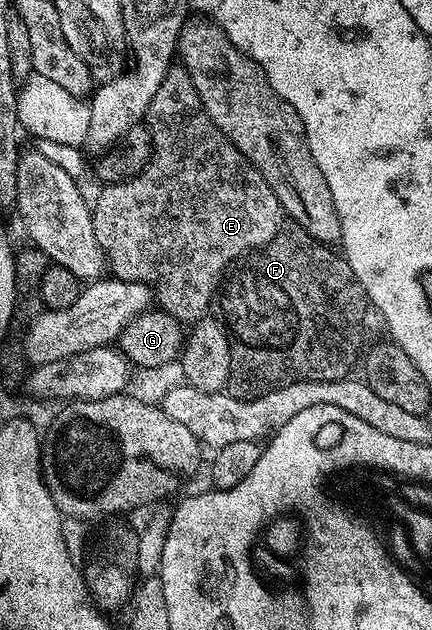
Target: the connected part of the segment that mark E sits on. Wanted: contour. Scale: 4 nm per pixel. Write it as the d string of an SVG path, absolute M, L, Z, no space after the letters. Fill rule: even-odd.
M173 65L166 73L166 77L162 77L162 85L158 85L158 93L154 93L154 101L150 101L148 106L146 126L148 134L152 137L152 152L148 157L148 162L139 173L129 179L123 179L121 183L101 186L100 196L97 197L96 203L94 199L91 204L94 237L98 237L98 245L106 253L107 266L115 278L121 279L123 283L147 283L155 291L157 302L163 310L170 309L177 313L177 317L194 316L196 312L204 308L205 300L216 281L217 272L222 266L233 256L244 251L249 244L256 247L257 244L268 240L273 231L277 230L276 222L283 221L283 210L276 208L279 201L274 197L274 189L270 189L270 185L266 185L262 173L253 171L252 167L249 167L249 159L224 136L222 129L218 129L218 125L214 125L214 121L210 121L210 117L198 97L198 89L194 89L194 81L190 81L190 73L184 66Z

